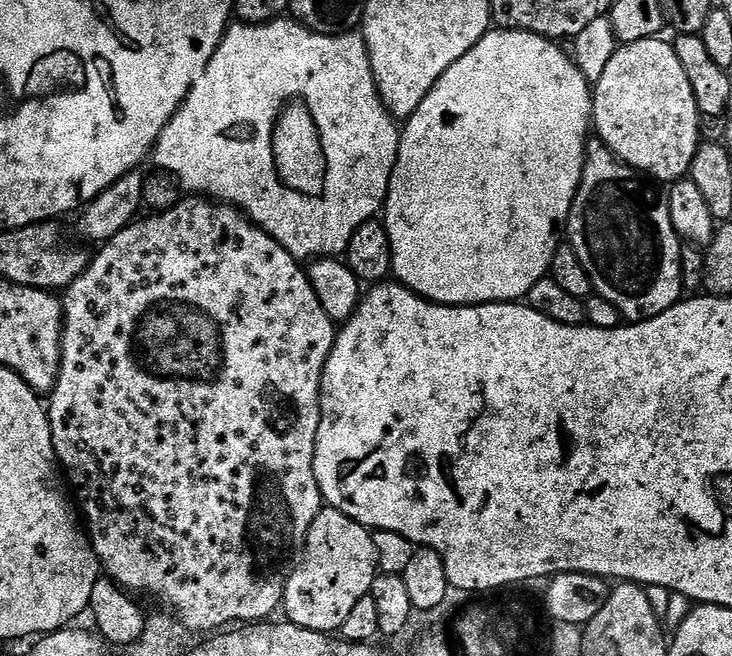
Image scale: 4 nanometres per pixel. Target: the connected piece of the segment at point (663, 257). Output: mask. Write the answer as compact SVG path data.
M599 138L589 139L584 149L582 178L568 215L566 240L578 254L582 266L586 266L595 295L614 302L621 317L628 322L649 320L670 310L680 303L685 291L680 265L682 241L672 225L665 193L655 187L659 188L619 160Z

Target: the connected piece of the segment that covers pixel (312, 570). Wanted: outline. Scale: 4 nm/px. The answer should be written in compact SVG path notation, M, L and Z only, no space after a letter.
M327 506L321 507L314 522L310 522L310 530L304 539L302 559L297 563L296 569L293 570L286 582L282 612L288 615L285 616L287 623L297 624L306 630L315 632L335 633L342 626L342 622L346 622L346 617L350 615L350 609L363 596L371 593L372 583L376 581L377 575L372 532L363 528L358 522L346 518L346 514L342 514L338 510Z

